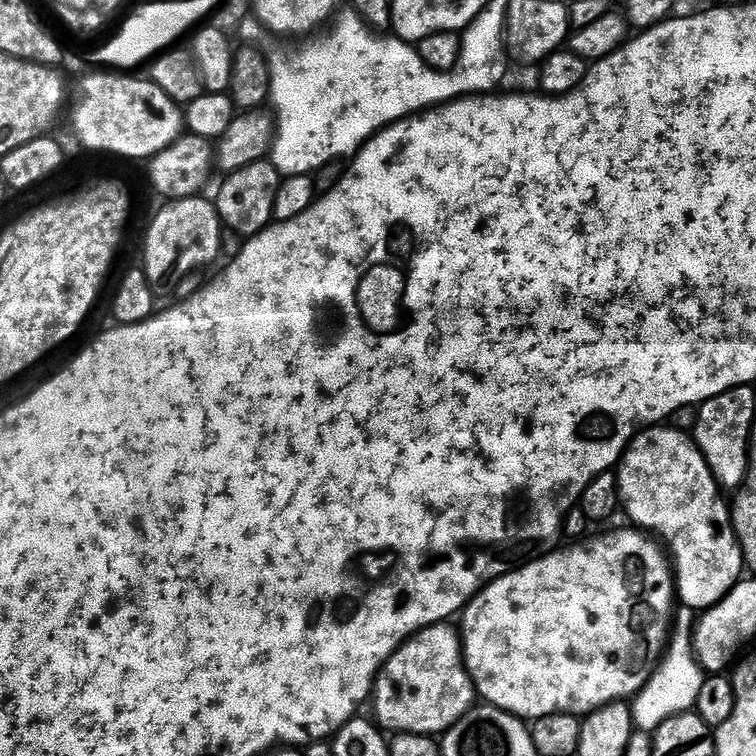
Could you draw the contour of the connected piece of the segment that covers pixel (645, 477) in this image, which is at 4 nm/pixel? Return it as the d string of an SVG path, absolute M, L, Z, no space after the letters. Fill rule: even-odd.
M653 426L637 432L620 457L620 503L637 529L655 534L670 549L674 557L674 592L679 603L681 600L688 608L707 610L741 582L746 572L744 555L736 540L736 531L732 529L729 505L720 501L722 489L712 477L710 466L698 450L695 439L691 435L683 436L676 428L664 427L668 426Z

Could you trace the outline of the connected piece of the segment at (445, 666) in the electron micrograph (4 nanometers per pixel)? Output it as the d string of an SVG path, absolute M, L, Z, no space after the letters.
M445 622L423 628L384 663L374 689L374 720L381 729L389 728L392 734L443 734L472 711L478 700L476 686L464 664L461 633L452 626Z

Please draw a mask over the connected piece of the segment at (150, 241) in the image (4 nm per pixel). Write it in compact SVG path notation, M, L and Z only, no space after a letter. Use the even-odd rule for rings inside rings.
M203 195L187 196L184 200L165 203L165 208L152 220L148 228L148 237L144 240L144 261L142 267L150 282L152 291L157 294L171 293L177 284L186 278L186 274L203 269L203 264L212 264L220 256L220 232L222 225L220 215L216 213L215 203L211 199L204 200Z

